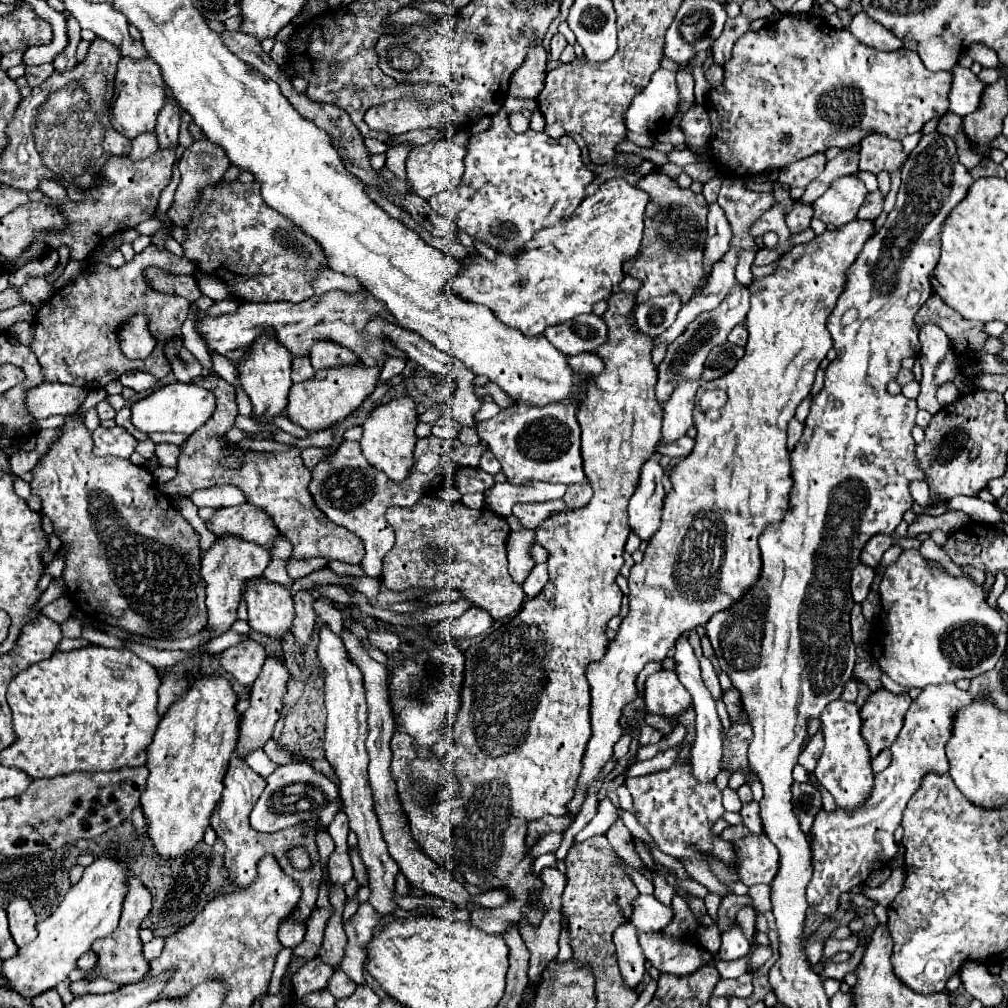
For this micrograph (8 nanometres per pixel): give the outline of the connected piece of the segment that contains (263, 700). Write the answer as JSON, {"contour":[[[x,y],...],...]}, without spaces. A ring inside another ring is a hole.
{"contour":[[[268,655],[266,663],[262,667],[262,673],[252,687],[250,707],[246,709],[246,713],[242,715],[242,721],[240,721],[240,741],[238,741],[238,747],[236,747],[238,755],[244,757],[248,751],[252,751],[256,747],[262,747],[272,737],[272,729],[274,729],[276,721],[280,719],[288,679],[290,679],[290,673],[288,673],[288,667],[286,667],[284,659],[280,655]]]}

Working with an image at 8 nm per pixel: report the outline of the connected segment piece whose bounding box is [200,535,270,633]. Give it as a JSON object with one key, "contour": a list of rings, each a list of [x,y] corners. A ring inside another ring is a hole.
{"contour":[[[224,535],[218,537],[210,549],[206,549],[202,557],[202,577],[206,581],[206,607],[208,607],[208,627],[212,627],[218,633],[224,633],[230,629],[230,625],[238,619],[236,607],[240,603],[242,587],[248,577],[260,575],[270,561],[270,555],[264,547],[252,541],[244,541],[240,537]]]}

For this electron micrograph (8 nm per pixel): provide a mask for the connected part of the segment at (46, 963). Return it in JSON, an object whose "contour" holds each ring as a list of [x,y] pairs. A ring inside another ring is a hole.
{"contour":[[[110,843],[102,855],[98,855],[98,859],[86,867],[82,879],[70,887],[70,891],[66,893],[64,901],[60,903],[60,907],[46,919],[46,921],[40,921],[36,925],[38,929],[38,937],[34,941],[30,941],[26,947],[22,947],[18,951],[16,957],[12,959],[6,959],[4,961],[4,977],[10,979],[10,989],[14,989],[16,993],[20,993],[22,997],[36,997],[52,987],[56,987],[56,983],[64,981],[68,977],[68,973],[72,969],[76,969],[76,959],[84,953],[90,951],[90,945],[100,939],[100,937],[108,937],[116,925],[118,925],[118,919],[120,919],[120,909],[122,909],[122,903],[124,903],[124,897],[128,893],[128,867],[124,865],[124,861],[116,855],[118,851],[118,843]]]}

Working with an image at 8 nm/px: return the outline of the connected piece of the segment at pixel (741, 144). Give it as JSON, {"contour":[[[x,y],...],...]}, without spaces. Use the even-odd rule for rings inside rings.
{"contour":[[[786,15],[770,21],[760,31],[744,33],[734,45],[732,61],[724,67],[722,87],[708,93],[710,109],[714,109],[712,157],[730,175],[744,177],[772,167],[786,167],[802,157],[824,153],[828,147],[846,149],[868,133],[904,139],[910,133],[918,133],[930,119],[948,113],[950,87],[950,71],[928,71],[918,53],[910,49],[878,51],[860,43],[848,29],[830,29],[828,23],[814,15]],[[784,135],[790,135],[788,143],[784,143]]]}

